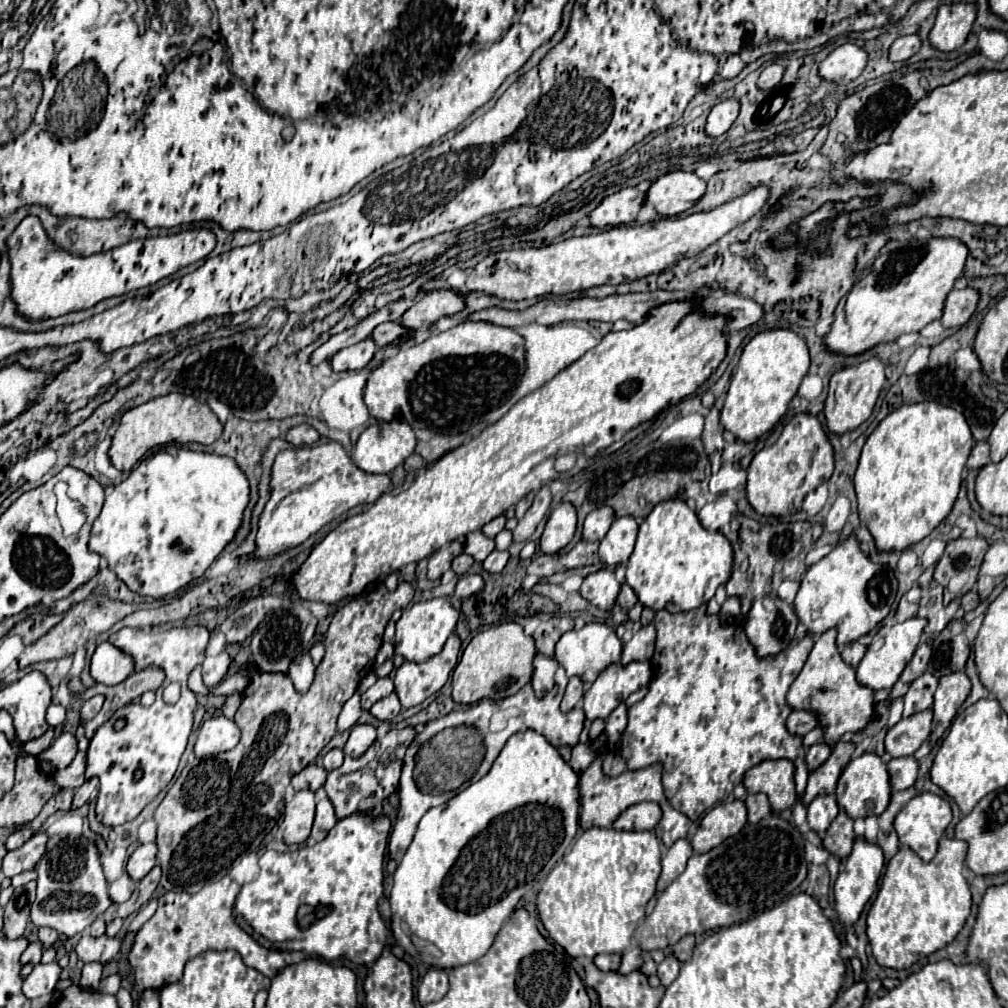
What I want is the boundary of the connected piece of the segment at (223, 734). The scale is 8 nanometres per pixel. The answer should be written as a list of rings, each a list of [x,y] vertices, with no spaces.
[[[214,715],[198,731],[198,739],[194,745],[194,754],[199,759],[215,757],[222,751],[230,751],[240,741],[240,729],[234,721],[224,715]]]

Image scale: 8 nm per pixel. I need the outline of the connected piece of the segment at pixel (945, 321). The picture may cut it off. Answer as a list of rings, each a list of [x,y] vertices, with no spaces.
[[[970,287],[950,291],[946,297],[946,303],[944,303],[942,317],[940,317],[942,325],[944,327],[962,327],[974,313],[976,303],[978,303],[978,293]]]

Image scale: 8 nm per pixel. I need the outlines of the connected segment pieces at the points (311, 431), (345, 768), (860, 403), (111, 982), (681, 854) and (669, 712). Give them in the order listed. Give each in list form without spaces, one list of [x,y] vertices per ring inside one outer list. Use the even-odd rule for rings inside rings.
[[[306,423],[294,427],[294,429],[290,429],[290,431],[286,433],[286,441],[292,443],[294,447],[314,445],[314,443],[318,443],[318,439],[320,439],[320,433],[318,433],[314,427],[306,425]]]
[[[412,727],[392,729],[386,733],[386,737],[378,739],[366,751],[366,755],[362,755],[362,759],[344,757],[344,765],[328,773],[324,789],[336,809],[338,819],[352,815],[356,811],[374,811],[390,793],[396,791],[400,771],[402,771],[402,759],[404,759],[408,745],[414,741],[414,737],[416,737],[416,731]]]
[[[876,357],[868,359],[860,365],[836,371],[830,379],[828,397],[826,397],[826,405],[824,405],[828,429],[836,435],[842,435],[846,431],[854,431],[856,427],[860,427],[872,415],[872,409],[878,401],[882,387],[884,387],[884,379],[886,379],[884,377],[884,363]]]
[[[118,974],[110,975],[105,979],[101,980],[99,990],[104,993],[116,995],[116,993],[121,987],[121,981],[122,978],[120,975]]]
[[[680,839],[668,849],[668,853],[662,859],[662,873],[660,873],[658,883],[656,883],[656,889],[658,889],[656,897],[684,871],[686,861],[690,857],[692,857],[692,847],[690,847],[688,839]]]
[[[698,607],[694,611],[684,611],[684,613],[668,613],[668,611],[658,611],[656,617],[654,617],[654,627],[658,631],[658,637],[656,637],[656,653],[652,657],[652,663],[656,665],[656,673],[654,673],[654,679],[650,681],[648,685],[648,695],[634,703],[632,707],[628,707],[628,727],[622,735],[622,743],[620,743],[620,753],[622,757],[626,759],[626,765],[628,769],[642,769],[642,767],[648,767],[652,763],[662,763],[664,765],[664,771],[662,771],[662,785],[664,785],[664,795],[668,797],[668,801],[672,803],[672,807],[680,813],[684,813],[690,821],[700,821],[714,805],[718,803],[724,803],[730,795],[732,795],[732,789],[734,785],[742,783],[742,777],[748,769],[752,769],[754,765],[766,761],[766,759],[790,759],[794,765],[796,765],[796,803],[792,807],[792,815],[794,815],[794,823],[796,825],[802,825],[806,823],[806,807],[802,803],[802,795],[804,795],[804,789],[806,789],[806,781],[808,781],[808,769],[806,769],[806,749],[802,745],[802,737],[796,737],[796,735],[790,735],[786,731],[786,715],[792,711],[786,703],[786,693],[792,685],[792,681],[796,679],[798,671],[802,669],[802,663],[806,661],[806,655],[810,651],[810,647],[814,645],[810,639],[794,639],[790,643],[790,647],[786,651],[782,651],[782,655],[774,655],[774,659],[758,659],[754,647],[750,647],[744,631],[742,631],[742,625],[740,623],[720,623],[718,615],[706,615],[706,607]]]

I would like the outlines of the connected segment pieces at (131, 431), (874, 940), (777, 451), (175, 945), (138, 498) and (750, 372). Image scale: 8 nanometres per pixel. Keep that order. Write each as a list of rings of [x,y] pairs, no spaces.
[[[170,393],[164,397],[150,399],[148,403],[130,409],[120,419],[120,427],[112,439],[110,459],[112,465],[120,471],[130,471],[152,447],[166,445],[166,443],[214,443],[224,431],[224,425],[212,413],[212,409],[204,403],[198,403],[194,397],[186,397],[182,393]]]
[[[942,837],[940,845],[938,845],[938,853],[930,863],[924,863],[910,847],[900,847],[900,851],[890,859],[886,873],[882,877],[880,891],[876,895],[876,901],[872,903],[872,907],[868,911],[868,929],[866,931],[868,931],[868,941],[872,945],[872,955],[876,957],[878,965],[902,971],[954,941],[954,937],[964,927],[964,923],[970,915],[970,907],[972,907],[970,887],[962,875],[966,849],[968,849],[968,845],[960,839]]]
[[[796,415],[782,431],[780,439],[772,447],[764,447],[754,455],[748,467],[748,501],[760,515],[786,517],[800,511],[804,497],[818,485],[826,483],[834,471],[832,445],[812,415]]]
[[[222,877],[216,883],[202,887],[198,893],[166,893],[158,897],[158,909],[148,919],[134,937],[132,949],[128,953],[128,963],[134,971],[136,987],[142,989],[162,989],[168,983],[176,983],[182,979],[182,971],[186,961],[196,955],[214,949],[234,949],[242,955],[244,963],[266,977],[278,975],[284,967],[300,963],[306,959],[306,953],[288,953],[288,951],[272,951],[258,945],[246,931],[242,931],[234,919],[234,899],[240,891],[240,885],[230,877]]]
[[[166,445],[154,455],[144,457],[130,477],[106,497],[92,525],[88,549],[102,555],[130,591],[146,597],[166,597],[204,575],[212,561],[236,537],[248,503],[250,483],[234,459]]]
[[[772,329],[758,333],[746,347],[732,377],[720,423],[726,431],[742,441],[756,441],[768,433],[786,413],[788,403],[798,391],[802,377],[808,373],[808,347],[800,335],[788,329]]]

